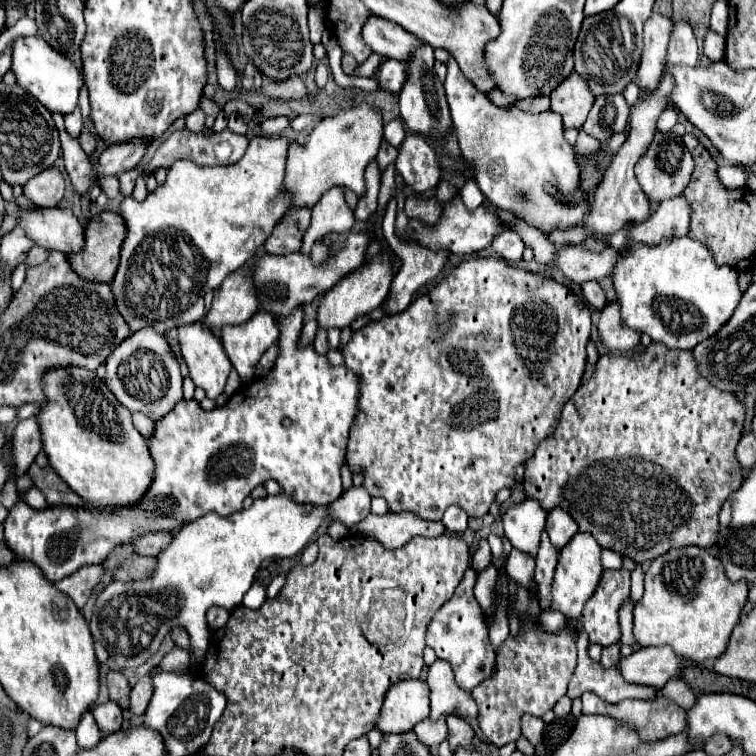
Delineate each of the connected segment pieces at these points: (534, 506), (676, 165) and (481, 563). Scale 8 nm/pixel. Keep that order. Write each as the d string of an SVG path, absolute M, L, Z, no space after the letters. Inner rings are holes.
M525 499L513 509L509 509L503 517L503 525L505 537L509 539L513 549L535 557L541 531L545 529L545 517L547 513L533 499Z
M657 131L653 135L653 141L647 147L645 155L635 165L635 177L637 177L643 193L651 201L661 203L663 199L671 199L671 197L677 197L677 195L683 193L687 181L691 179L693 169L695 169L695 163L693 163L693 157L691 157L689 149L683 143L683 139L679 135L675 135L673 131L667 131L667 133Z
M483 539L483 541L479 541L479 547L473 553L473 557L471 557L471 569L475 569L479 573L479 571L483 571L491 563L491 559L493 559L493 555L491 555L489 543Z

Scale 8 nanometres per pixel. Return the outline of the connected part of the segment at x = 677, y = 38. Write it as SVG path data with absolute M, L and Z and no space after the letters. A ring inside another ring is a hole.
M685 21L675 23L669 51L667 51L667 65L685 63L685 65L699 65L699 48L691 25Z

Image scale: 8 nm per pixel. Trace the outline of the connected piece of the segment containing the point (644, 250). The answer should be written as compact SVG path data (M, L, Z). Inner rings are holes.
M675 237L667 239L657 247L645 247L637 245L629 255L625 255L613 269L613 285L617 291L617 299L621 303L621 315L623 321L637 331L647 333L653 341L665 343L669 349L693 349L701 341L713 337L733 315L737 309L743 291L739 287L739 271L723 265L719 267L713 261L713 253L699 241L693 241L689 237ZM671 305L673 315L663 317L663 309Z

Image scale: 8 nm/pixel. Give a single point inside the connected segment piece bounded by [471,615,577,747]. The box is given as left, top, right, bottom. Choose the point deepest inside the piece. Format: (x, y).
(532, 669)

